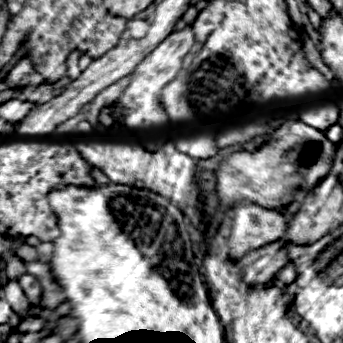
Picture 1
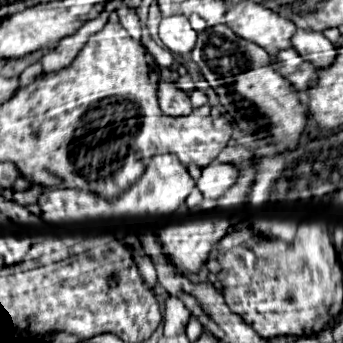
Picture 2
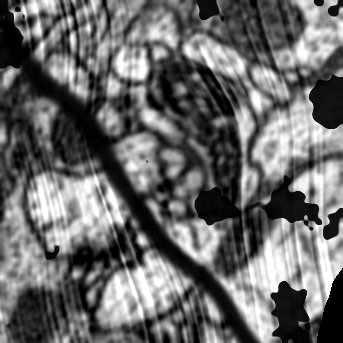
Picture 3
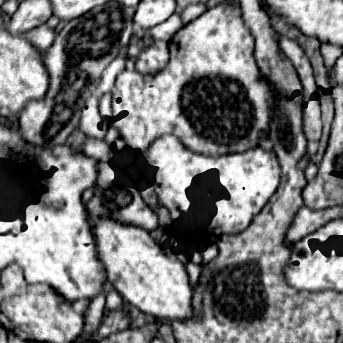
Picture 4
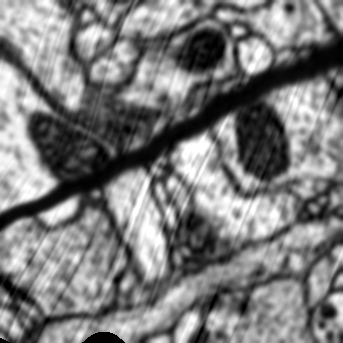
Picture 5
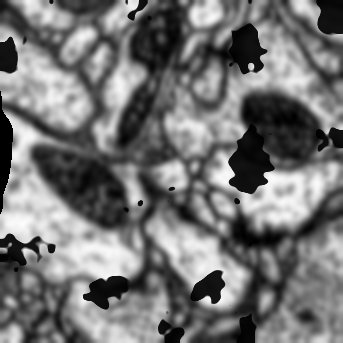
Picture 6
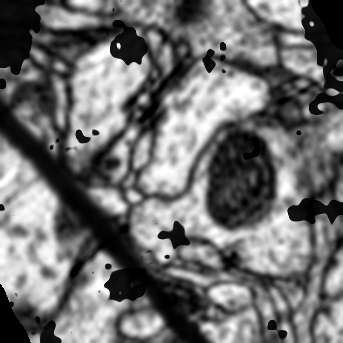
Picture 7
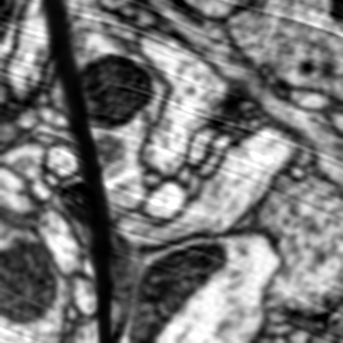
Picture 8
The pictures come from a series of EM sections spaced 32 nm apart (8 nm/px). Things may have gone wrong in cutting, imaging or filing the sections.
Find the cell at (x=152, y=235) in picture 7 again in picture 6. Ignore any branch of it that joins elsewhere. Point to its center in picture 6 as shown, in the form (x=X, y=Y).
(x=288, y=114)

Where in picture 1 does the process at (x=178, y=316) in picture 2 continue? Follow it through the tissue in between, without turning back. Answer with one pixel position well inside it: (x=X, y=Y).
(x=14, y=110)

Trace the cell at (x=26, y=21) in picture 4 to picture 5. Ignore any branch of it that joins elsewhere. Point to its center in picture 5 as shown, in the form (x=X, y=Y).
(x=89, y=43)

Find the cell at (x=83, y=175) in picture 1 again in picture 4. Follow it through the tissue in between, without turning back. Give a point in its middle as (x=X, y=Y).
(x=37, y=314)

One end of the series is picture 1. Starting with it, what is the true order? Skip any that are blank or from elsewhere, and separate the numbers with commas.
1, 5, 8, 2, 6, 7, 3, 4

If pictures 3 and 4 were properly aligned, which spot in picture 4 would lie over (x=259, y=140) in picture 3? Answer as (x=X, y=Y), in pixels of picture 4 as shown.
(x=37, y=76)

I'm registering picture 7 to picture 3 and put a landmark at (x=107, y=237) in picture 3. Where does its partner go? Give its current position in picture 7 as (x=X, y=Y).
(x=167, y=103)

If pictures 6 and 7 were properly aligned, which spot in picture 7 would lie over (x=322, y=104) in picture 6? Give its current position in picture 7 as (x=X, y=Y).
(x=290, y=182)

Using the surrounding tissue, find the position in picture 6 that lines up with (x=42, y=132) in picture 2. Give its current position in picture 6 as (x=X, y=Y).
(x=341, y=116)

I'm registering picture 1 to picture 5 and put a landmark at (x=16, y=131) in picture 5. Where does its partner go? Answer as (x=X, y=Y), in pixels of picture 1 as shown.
(x=173, y=307)

